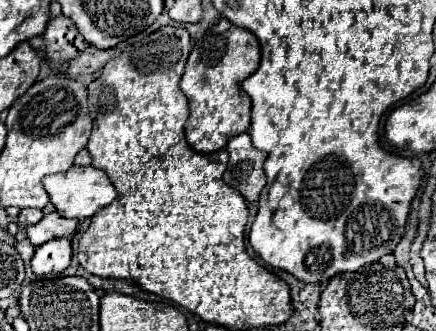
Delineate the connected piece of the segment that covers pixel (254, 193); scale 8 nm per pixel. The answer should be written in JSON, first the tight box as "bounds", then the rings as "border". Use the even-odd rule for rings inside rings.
{"bounds":[224,132,266,202],"border":[[[248,132],[234,136],[226,146],[230,160],[224,172],[224,182],[238,190],[248,202],[258,200],[262,188],[266,186],[266,174],[262,164],[266,160],[266,152],[258,152],[252,146]]]}

